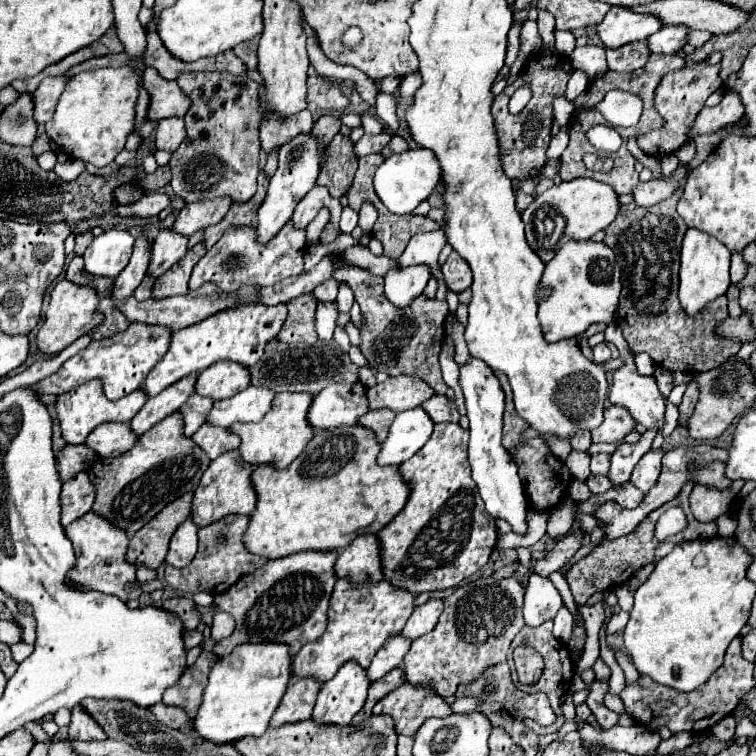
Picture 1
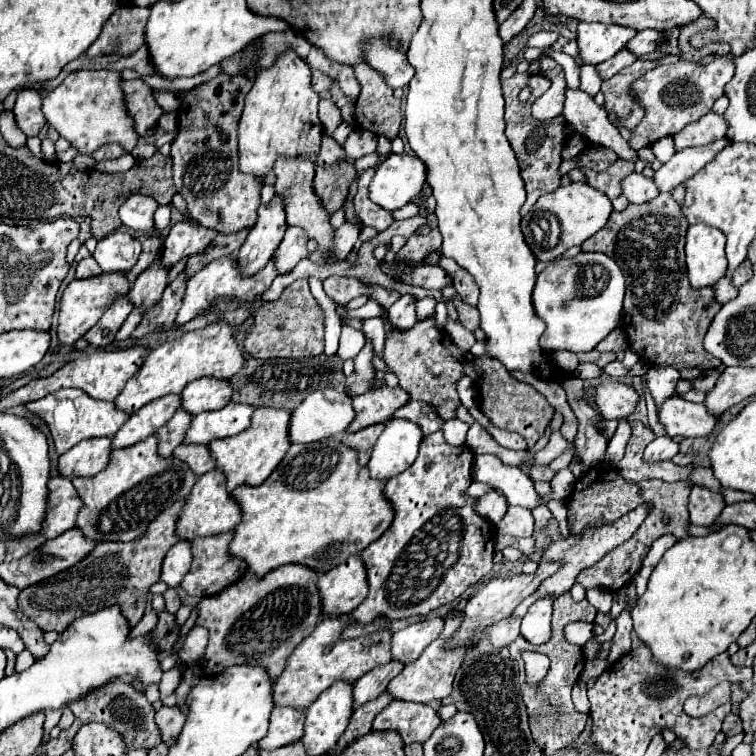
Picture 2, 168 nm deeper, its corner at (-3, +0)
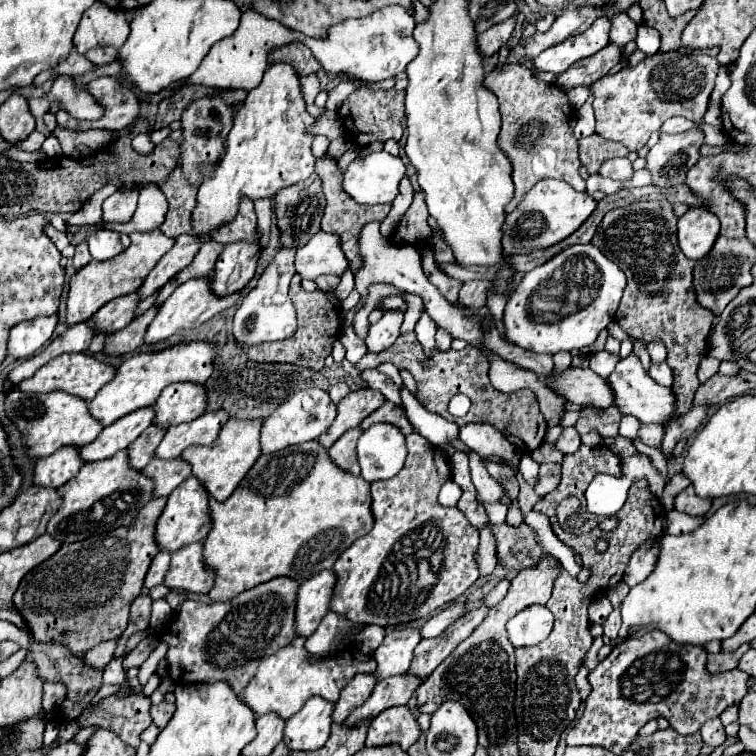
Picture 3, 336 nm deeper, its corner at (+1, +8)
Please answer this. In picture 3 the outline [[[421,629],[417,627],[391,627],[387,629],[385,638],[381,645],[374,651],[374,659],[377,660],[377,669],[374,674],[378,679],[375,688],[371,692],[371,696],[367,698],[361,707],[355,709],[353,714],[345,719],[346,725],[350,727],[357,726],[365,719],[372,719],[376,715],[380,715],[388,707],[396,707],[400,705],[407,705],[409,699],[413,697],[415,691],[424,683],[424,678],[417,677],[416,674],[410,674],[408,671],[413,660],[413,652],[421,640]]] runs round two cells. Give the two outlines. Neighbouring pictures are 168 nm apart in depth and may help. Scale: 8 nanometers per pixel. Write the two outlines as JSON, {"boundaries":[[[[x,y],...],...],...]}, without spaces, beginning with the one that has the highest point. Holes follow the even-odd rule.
{"boundaries":[[[[391,627],[387,629],[381,645],[374,651],[377,669],[374,674],[378,680],[404,674],[413,660],[413,652],[421,640],[421,629],[417,627]]],[[[409,671],[378,680],[371,696],[361,704],[361,707],[355,709],[344,723],[354,727],[365,719],[372,719],[374,716],[380,715],[381,711],[388,707],[407,705],[424,680],[424,678],[417,677],[416,674],[410,674]]]]}

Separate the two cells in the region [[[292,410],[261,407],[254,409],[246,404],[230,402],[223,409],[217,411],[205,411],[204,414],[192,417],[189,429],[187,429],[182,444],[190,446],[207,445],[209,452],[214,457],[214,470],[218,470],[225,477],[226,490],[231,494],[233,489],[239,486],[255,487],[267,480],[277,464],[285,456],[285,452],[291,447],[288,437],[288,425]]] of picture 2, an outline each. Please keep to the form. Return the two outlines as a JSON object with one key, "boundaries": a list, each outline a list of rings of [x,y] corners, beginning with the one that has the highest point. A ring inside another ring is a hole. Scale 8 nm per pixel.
{"boundaries":[[[[230,402],[223,409],[205,411],[204,414],[192,417],[182,444],[200,446],[224,439],[245,431],[251,424],[254,407]]],[[[268,407],[255,409],[251,415],[251,424],[245,431],[207,444],[214,457],[214,470],[218,470],[225,477],[227,492],[231,494],[239,486],[255,487],[267,480],[292,445],[288,437],[291,412],[292,410]]]]}

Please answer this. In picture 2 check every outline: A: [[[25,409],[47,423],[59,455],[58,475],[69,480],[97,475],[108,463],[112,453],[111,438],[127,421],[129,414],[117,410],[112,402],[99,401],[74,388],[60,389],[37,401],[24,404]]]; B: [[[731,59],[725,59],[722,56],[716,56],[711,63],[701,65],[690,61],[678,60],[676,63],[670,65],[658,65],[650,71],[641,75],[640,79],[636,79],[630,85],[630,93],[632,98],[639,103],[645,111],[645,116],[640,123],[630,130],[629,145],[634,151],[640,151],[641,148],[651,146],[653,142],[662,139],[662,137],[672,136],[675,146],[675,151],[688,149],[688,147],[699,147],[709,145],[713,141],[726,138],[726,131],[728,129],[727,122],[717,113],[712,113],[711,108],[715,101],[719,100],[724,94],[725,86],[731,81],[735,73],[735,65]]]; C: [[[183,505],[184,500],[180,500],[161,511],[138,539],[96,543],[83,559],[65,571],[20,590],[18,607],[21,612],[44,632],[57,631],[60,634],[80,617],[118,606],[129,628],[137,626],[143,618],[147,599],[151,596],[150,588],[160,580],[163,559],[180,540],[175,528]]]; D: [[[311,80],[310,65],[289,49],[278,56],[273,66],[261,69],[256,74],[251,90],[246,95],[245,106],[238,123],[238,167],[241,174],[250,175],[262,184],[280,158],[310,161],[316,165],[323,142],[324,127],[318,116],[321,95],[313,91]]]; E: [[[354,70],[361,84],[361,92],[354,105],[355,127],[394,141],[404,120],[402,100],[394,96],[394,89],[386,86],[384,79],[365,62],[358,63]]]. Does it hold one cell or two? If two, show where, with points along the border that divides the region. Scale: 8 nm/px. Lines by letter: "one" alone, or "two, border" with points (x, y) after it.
A: two, border (110, 438), (85, 438), (59, 456)
B: two, border (710, 112), (706, 112), (696, 121), (690, 122), (672, 136)
C: one
D: one
E: one

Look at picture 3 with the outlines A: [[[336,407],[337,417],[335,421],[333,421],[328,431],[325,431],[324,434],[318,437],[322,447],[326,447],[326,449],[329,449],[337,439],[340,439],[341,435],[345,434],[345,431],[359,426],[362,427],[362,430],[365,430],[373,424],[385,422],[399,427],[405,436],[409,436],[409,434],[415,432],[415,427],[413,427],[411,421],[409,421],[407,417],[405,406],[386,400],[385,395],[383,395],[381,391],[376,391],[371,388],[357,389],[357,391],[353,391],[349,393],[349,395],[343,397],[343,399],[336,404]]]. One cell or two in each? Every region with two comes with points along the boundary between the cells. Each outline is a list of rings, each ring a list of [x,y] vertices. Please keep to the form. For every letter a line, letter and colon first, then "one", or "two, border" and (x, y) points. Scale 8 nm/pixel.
A: two, border (386, 400), (372, 412), (361, 425)

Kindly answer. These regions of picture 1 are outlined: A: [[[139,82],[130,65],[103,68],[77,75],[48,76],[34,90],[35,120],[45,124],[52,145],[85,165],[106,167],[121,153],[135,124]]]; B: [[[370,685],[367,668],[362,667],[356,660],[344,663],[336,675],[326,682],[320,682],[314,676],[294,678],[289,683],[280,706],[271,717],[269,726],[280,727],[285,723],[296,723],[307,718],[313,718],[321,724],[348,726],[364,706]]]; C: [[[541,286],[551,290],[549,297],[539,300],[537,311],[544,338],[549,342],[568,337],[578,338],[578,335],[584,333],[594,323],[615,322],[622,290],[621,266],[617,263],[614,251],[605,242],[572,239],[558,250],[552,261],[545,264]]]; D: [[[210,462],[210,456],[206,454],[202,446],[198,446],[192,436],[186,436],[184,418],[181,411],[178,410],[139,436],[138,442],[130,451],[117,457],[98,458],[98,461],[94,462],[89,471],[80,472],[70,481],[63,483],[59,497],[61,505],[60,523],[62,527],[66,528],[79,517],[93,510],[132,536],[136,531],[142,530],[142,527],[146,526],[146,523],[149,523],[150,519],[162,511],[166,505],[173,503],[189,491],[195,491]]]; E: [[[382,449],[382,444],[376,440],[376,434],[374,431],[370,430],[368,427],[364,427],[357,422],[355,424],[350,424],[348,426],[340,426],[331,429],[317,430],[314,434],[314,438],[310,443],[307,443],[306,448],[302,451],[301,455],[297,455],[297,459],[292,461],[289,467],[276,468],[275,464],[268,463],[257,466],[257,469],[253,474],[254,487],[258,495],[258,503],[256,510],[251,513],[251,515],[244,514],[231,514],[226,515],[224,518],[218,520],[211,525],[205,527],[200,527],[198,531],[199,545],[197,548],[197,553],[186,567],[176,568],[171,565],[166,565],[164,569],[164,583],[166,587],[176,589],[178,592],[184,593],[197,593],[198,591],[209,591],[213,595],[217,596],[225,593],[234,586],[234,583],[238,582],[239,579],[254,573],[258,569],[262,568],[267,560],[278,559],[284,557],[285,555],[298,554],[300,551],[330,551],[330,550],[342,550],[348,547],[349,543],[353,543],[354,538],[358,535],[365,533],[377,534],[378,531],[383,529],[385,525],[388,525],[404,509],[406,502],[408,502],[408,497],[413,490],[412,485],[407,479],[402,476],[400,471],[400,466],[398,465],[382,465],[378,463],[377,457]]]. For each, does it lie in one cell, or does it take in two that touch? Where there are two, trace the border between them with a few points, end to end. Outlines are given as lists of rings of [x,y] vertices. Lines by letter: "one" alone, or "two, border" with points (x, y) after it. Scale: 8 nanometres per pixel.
A: two, border (71, 76), (57, 100), (53, 114), (44, 123)
B: two, border (323, 682), (316, 695), (311, 717)
C: one
D: two, border (88, 472), (88, 476), (95, 487), (95, 499), (91, 506), (92, 509)
E: two, border (251, 515), (243, 534), (243, 543), (248, 550), (255, 554), (263, 555), (267, 559)

